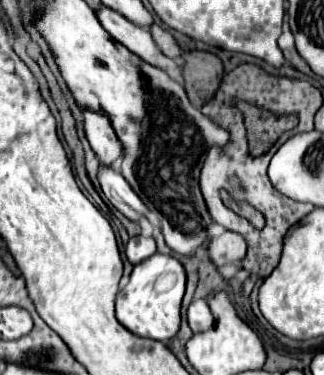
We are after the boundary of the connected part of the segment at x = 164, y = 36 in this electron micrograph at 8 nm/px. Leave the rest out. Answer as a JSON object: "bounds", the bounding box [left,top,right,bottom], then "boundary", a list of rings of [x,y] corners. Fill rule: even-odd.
{"bounds":[150,25,184,59],"boundary":[[[152,25],[152,27],[150,27],[150,33],[152,33],[156,45],[162,49],[164,55],[168,55],[168,57],[172,57],[172,59],[180,59],[180,57],[182,57],[182,53],[184,53],[182,47],[176,43],[176,39],[174,39],[168,31],[164,31],[164,29],[158,27],[158,25]],[[174,47],[176,47],[176,53],[174,53]]]}

